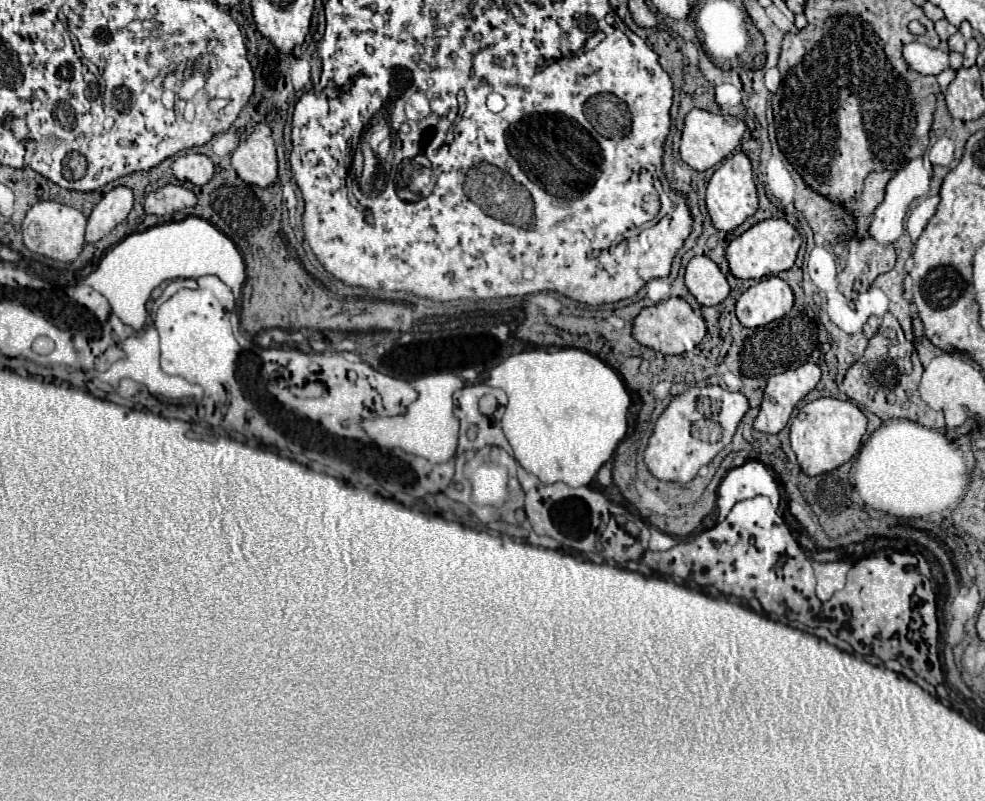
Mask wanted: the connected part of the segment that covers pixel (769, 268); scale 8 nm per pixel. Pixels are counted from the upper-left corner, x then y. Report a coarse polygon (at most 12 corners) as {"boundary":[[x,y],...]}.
{"boundary":[[766,219],[726,249],[738,279],[792,269],[802,237]]}

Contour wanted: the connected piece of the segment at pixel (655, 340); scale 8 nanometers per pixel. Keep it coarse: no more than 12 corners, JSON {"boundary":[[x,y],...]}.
{"boundary":[[680,297],[646,307],[632,337],[664,355],[692,351],[706,321]]}

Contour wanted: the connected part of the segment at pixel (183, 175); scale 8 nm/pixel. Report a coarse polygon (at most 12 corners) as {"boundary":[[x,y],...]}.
{"boundary":[[186,153],[172,163],[180,181],[206,185],[214,163],[202,153]]}

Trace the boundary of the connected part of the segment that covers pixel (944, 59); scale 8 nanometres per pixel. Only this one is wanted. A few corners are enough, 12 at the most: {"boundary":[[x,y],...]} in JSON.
{"boundary":[[922,43],[904,45],[908,65],[922,75],[950,67],[948,53]]}

